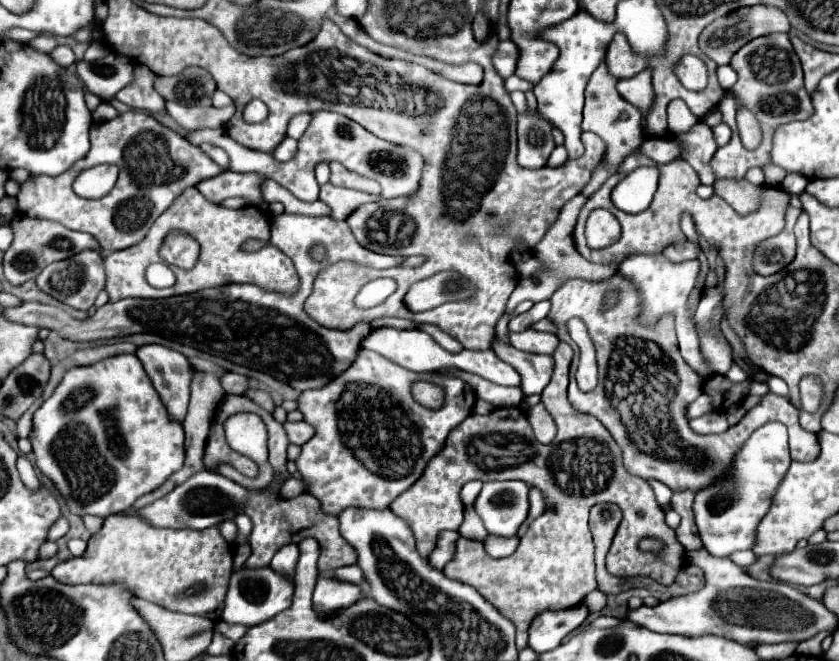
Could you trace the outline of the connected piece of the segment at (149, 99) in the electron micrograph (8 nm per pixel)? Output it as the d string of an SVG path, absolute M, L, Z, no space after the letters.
M137 65L133 83L127 85L125 89L121 89L115 95L115 99L133 109L141 109L141 111L149 111L149 113L165 111L163 97L159 97L157 91L153 89L153 79L155 79L153 71L149 71L145 65Z

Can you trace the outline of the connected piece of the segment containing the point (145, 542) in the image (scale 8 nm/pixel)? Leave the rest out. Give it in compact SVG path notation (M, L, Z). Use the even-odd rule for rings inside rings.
M135 511L105 517L103 527L89 539L85 555L63 561L51 571L57 581L67 585L127 583L137 597L179 613L213 615L219 609L219 619L231 573L233 555L218 526L203 531L153 527ZM195 583L205 583L207 589L199 595L187 595L185 591Z

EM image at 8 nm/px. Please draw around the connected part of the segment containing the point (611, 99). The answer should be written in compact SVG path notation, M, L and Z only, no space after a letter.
M605 61L593 71L589 83L585 89L585 104L583 108L583 120L581 128L583 131L591 131L597 133L605 143L607 143L607 155L603 157L603 163L599 163L599 167L595 168L591 180L585 186L581 193L585 193L587 197L591 193L595 193L617 169L619 165L625 161L627 155L631 155L641 143L643 143L643 129L641 129L641 111L631 105L629 101L625 101L619 93L617 93L617 79L607 71Z

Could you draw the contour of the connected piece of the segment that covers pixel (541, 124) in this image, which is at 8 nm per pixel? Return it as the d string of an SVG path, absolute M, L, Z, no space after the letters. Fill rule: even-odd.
M527 93L527 113L519 115L517 135L519 135L519 155L517 163L525 169L541 169L547 165L555 141L551 135L551 123L537 117L537 101L533 93Z

